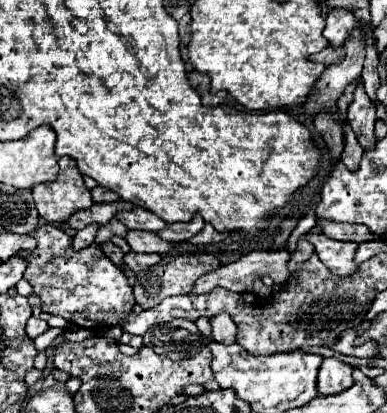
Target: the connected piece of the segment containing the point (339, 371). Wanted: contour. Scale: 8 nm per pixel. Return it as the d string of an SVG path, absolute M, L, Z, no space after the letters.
M323 357L323 363L319 367L319 377L317 377L319 395L335 395L349 389L351 385L353 385L351 365L335 357Z

